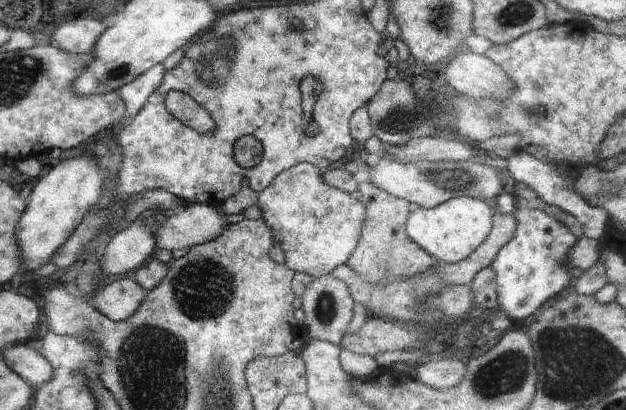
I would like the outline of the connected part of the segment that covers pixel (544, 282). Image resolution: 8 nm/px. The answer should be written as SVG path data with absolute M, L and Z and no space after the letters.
M516 182L512 190L514 193L511 194L516 198L516 209L512 214L514 214L518 226L515 229L514 237L498 253L490 267L498 275L498 313L506 315L515 324L519 320L525 320L527 316L531 316L539 306L543 306L551 298L559 296L569 286L571 272L569 272L569 266L567 266L567 258L569 258L577 240L563 222L541 210L539 206L541 206L543 200L530 186Z

